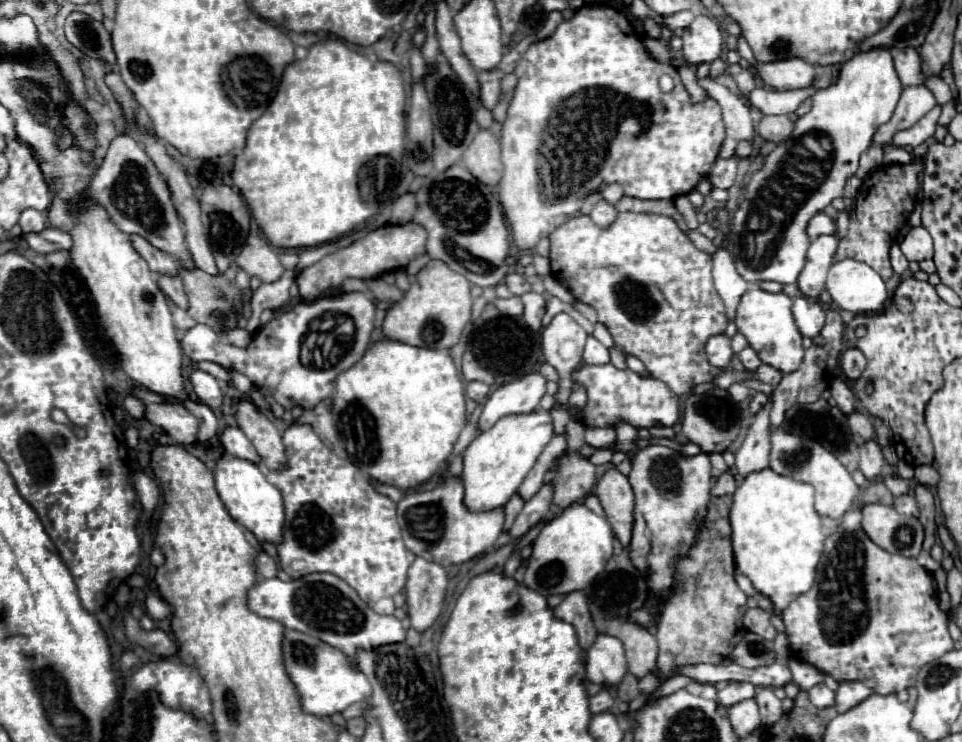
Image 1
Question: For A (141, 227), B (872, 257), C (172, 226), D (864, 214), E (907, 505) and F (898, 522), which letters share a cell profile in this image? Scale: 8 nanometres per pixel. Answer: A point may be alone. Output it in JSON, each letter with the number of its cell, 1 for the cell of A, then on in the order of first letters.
{"A":1,"B":2,"C":1,"D":2,"E":3,"F":4}

